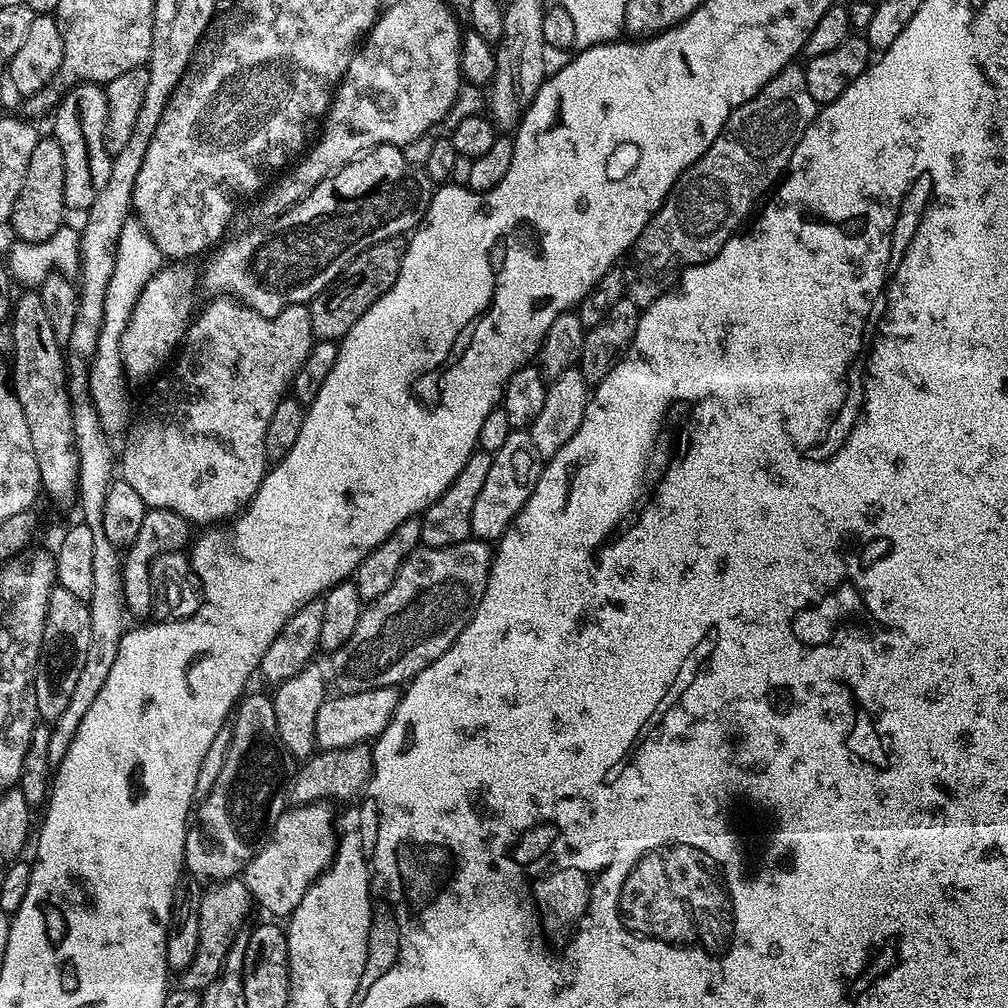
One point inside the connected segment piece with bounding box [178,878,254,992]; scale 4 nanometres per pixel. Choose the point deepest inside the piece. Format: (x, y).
(222, 911)

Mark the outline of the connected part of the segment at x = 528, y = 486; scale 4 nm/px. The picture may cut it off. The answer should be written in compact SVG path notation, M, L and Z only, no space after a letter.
M512 431L510 438L506 438L502 450L492 453L490 474L482 485L478 499L474 501L474 514L470 514L470 526L475 539L485 542L499 541L530 498L540 477L541 467L542 458L538 454L538 446L534 446L531 431Z

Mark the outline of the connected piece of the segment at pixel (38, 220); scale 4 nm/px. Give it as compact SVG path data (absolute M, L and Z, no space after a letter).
M42 138L30 153L30 163L26 166L26 178L22 178L22 190L18 190L18 202L10 221L12 236L26 242L46 242L58 229L65 227L64 187L66 186L66 165L62 154L66 149L58 146L55 138Z

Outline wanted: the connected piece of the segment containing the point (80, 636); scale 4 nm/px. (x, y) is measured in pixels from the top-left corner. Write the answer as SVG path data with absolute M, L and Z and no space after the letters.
M53 587L46 606L46 622L42 630L42 646L40 657L36 659L34 678L36 714L41 721L55 722L66 710L74 694L74 685L78 683L78 674L82 674L82 649L86 646L90 646L90 614L87 603L74 598L70 590Z

